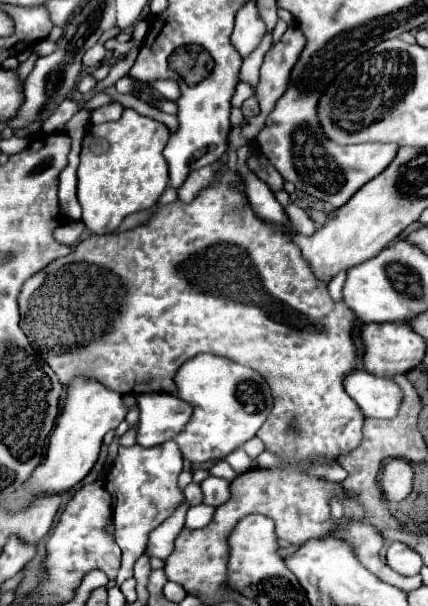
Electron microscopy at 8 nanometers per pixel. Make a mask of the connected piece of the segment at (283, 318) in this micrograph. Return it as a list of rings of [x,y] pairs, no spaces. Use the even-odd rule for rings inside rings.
[[[223,165],[217,171],[213,183],[207,185],[205,189],[201,189],[199,195],[191,203],[183,203],[177,199],[173,203],[161,205],[149,217],[149,221],[145,221],[143,225],[129,229],[129,231],[103,235],[103,237],[91,235],[89,239],[85,239],[77,247],[73,247],[73,251],[69,255],[51,261],[45,269],[41,269],[33,277],[29,277],[21,289],[21,295],[19,295],[21,329],[27,335],[33,349],[37,349],[37,353],[43,355],[45,361],[53,367],[53,371],[57,373],[59,381],[65,387],[75,377],[85,377],[85,379],[97,379],[107,389],[113,389],[123,395],[127,395],[127,393],[129,395],[167,393],[167,395],[175,397],[177,385],[173,385],[173,377],[177,375],[177,369],[181,369],[181,365],[185,361],[189,361],[191,357],[197,357],[201,353],[213,353],[213,355],[223,355],[231,361],[243,363],[243,365],[255,369],[257,373],[261,373],[261,377],[265,377],[267,385],[271,387],[273,399],[275,399],[275,407],[273,407],[269,419],[265,421],[265,425],[257,433],[257,437],[265,443],[267,451],[277,453],[285,459],[309,459],[309,457],[319,457],[319,455],[323,455],[327,459],[337,459],[339,455],[353,451],[361,443],[361,437],[363,437],[361,427],[363,427],[365,417],[363,417],[359,405],[345,393],[345,387],[343,387],[343,375],[355,369],[355,347],[351,341],[351,329],[355,323],[355,315],[343,301],[339,301],[339,303],[331,301],[331,297],[327,293],[327,285],[321,285],[315,281],[305,259],[301,257],[299,247],[293,243],[295,233],[285,225],[263,221],[251,209],[247,197],[237,189],[239,183],[241,183],[239,175],[235,171],[231,171],[227,165]]]

